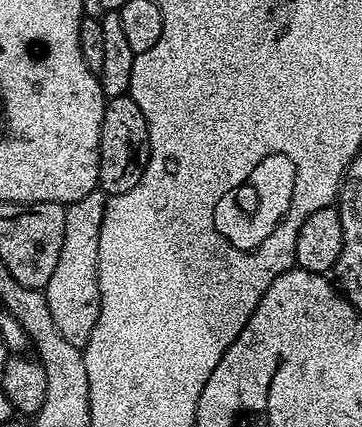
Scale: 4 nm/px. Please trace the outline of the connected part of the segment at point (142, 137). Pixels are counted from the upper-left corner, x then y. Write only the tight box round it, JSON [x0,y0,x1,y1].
[97,96,149,195]

